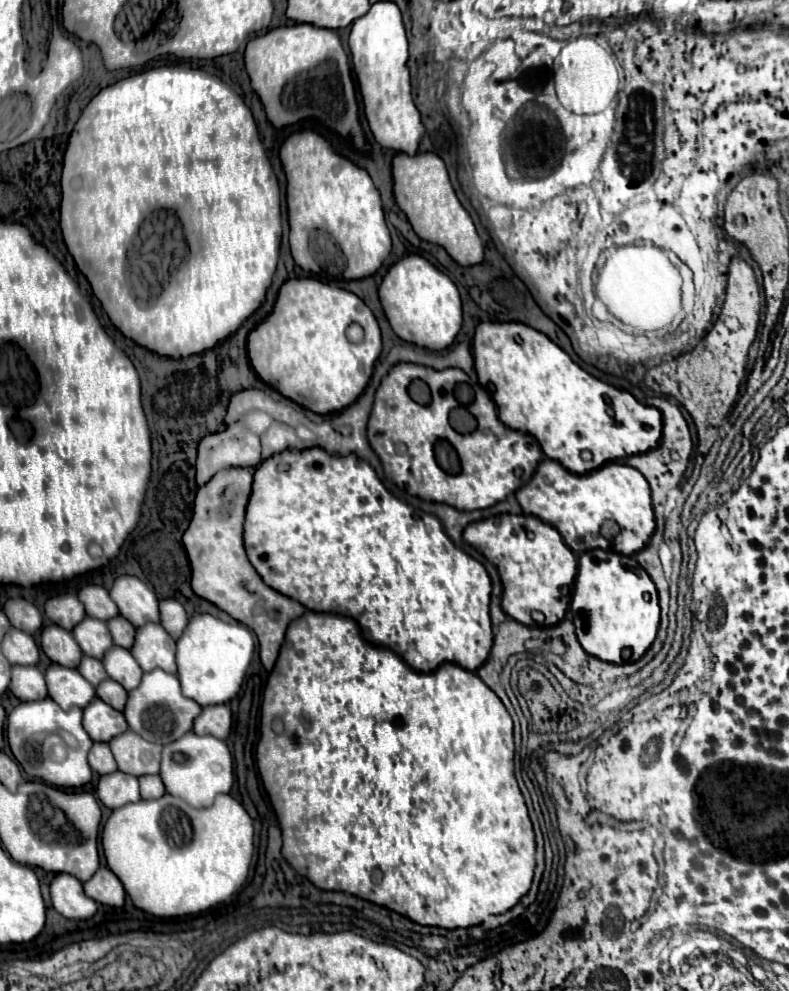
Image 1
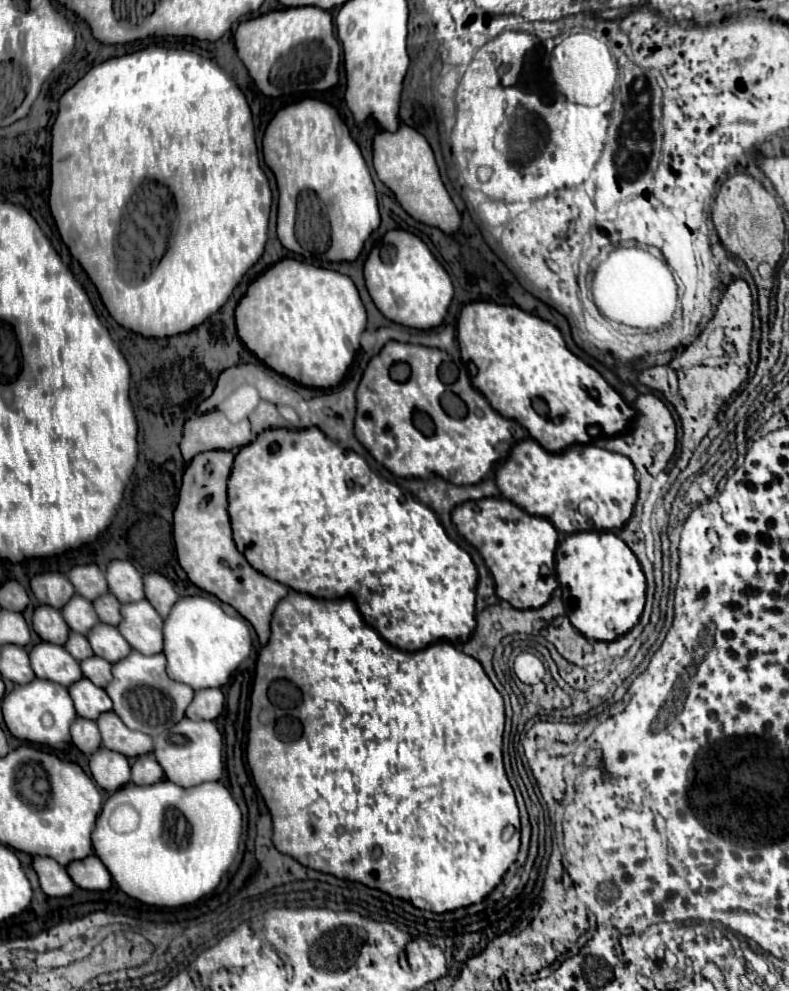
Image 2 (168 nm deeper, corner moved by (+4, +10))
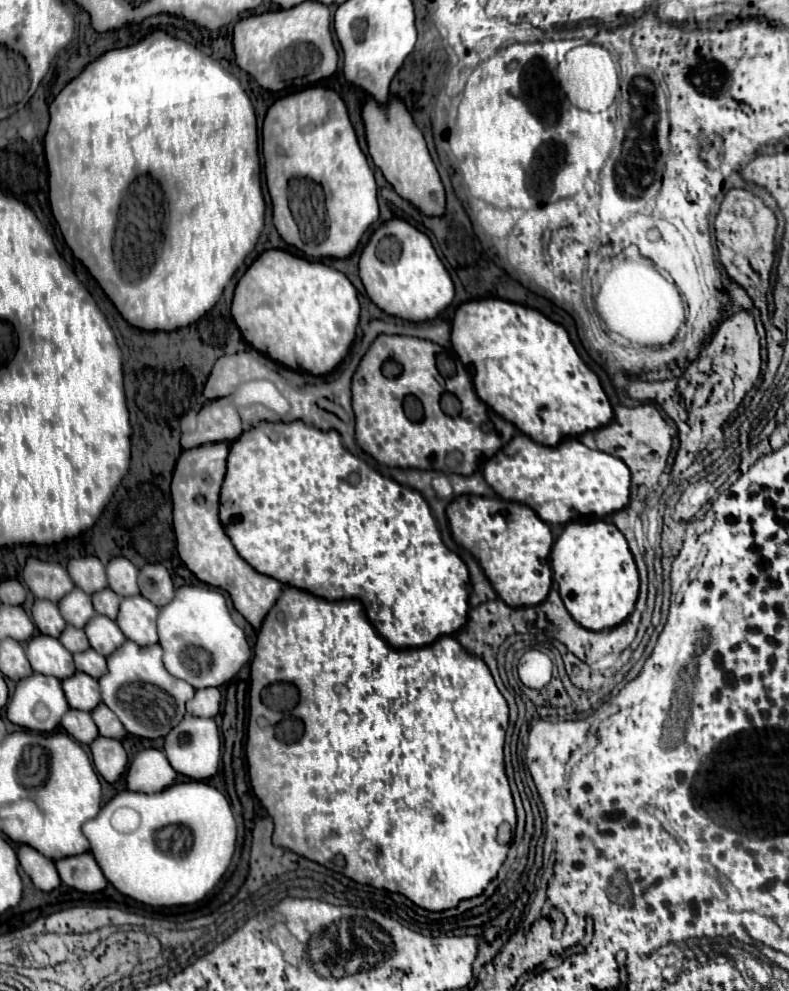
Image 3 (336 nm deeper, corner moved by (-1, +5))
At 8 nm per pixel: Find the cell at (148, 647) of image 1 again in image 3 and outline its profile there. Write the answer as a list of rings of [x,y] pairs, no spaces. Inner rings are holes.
[[[143,595],[123,597],[117,613],[117,625],[123,635],[135,643],[157,643],[157,613],[159,609]]]

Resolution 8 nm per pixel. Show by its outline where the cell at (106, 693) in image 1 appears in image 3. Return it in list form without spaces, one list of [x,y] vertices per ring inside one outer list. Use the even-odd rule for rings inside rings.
[[[87,649],[87,651],[81,651],[81,653],[73,653],[73,661],[75,661],[75,667],[77,671],[83,671],[87,675],[91,675],[93,679],[99,679],[103,673],[105,673],[105,657],[99,655],[95,649]]]

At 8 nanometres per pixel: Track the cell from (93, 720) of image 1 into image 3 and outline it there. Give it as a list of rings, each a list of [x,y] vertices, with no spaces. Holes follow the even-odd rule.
[[[75,671],[71,677],[61,681],[63,693],[67,703],[73,709],[81,709],[81,711],[93,711],[93,707],[97,707],[97,703],[101,703],[101,693],[99,693],[99,683],[97,679]]]

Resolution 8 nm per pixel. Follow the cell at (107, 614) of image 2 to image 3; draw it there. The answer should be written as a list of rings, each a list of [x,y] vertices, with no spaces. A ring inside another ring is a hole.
[[[105,587],[105,589],[97,591],[97,593],[93,593],[91,597],[93,597],[93,607],[95,607],[97,613],[101,613],[101,615],[109,615],[111,619],[117,617],[121,597],[119,597],[115,591],[111,591],[109,587]]]

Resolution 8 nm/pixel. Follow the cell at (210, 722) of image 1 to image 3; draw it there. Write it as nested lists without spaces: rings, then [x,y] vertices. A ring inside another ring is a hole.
[[[205,687],[195,691],[195,697],[187,703],[187,713],[201,715],[201,717],[215,717],[219,713],[221,693],[217,687]]]

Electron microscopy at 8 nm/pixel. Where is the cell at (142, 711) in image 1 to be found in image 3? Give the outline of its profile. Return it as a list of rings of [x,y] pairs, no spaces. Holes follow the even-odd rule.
[[[125,641],[117,651],[107,657],[107,673],[99,677],[99,689],[103,703],[119,717],[125,731],[143,739],[165,737],[173,727],[167,701],[175,701],[175,725],[185,715],[185,701],[195,695],[195,689],[181,679],[173,679],[161,663],[161,647],[139,647],[133,641]]]

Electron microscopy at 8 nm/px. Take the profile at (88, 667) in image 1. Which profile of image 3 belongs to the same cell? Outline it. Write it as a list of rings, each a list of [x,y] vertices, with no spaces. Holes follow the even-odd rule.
[[[67,625],[67,627],[65,627],[65,631],[61,633],[59,641],[61,641],[63,647],[65,647],[67,651],[71,651],[71,653],[89,649],[89,641],[85,639],[83,629],[77,629],[77,627],[73,627],[73,625]]]

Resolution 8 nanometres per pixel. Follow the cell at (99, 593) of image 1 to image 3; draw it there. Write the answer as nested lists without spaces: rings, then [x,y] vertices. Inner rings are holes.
[[[97,557],[71,559],[67,565],[67,571],[69,571],[73,583],[89,595],[93,595],[93,591],[101,591],[107,587],[105,565]]]

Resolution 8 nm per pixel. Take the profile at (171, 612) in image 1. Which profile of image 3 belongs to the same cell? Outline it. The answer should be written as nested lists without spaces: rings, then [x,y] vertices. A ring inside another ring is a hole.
[[[147,563],[139,569],[139,591],[143,597],[147,597],[153,605],[163,607],[173,599],[173,581],[169,571],[161,563]]]

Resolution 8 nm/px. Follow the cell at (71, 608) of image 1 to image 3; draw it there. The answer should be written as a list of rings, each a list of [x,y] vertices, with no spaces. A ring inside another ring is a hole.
[[[29,557],[25,563],[23,581],[37,599],[49,599],[53,603],[75,587],[69,573],[59,563],[41,561],[35,557]]]

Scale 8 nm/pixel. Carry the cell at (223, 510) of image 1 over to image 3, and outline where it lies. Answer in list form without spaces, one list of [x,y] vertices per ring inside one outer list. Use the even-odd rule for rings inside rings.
[[[209,443],[195,449],[181,451],[171,479],[171,499],[173,499],[173,529],[181,547],[181,561],[189,567],[189,571],[203,583],[225,589],[235,609],[255,627],[259,629],[261,619],[273,607],[277,597],[281,595],[281,583],[273,577],[257,573],[249,563],[245,563],[225,529],[219,521],[219,493],[225,477],[225,463],[229,455],[229,443]]]

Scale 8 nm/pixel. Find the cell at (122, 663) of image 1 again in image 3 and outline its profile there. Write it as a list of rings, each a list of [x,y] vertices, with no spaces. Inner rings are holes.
[[[93,615],[87,625],[83,627],[89,645],[101,653],[103,657],[109,657],[117,647],[121,647],[121,643],[125,643],[125,635],[121,633],[119,625],[109,619],[107,615]]]

